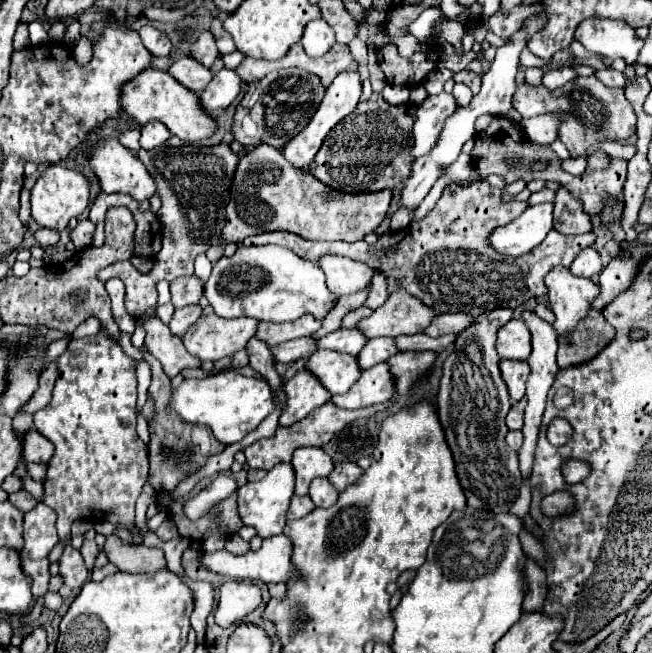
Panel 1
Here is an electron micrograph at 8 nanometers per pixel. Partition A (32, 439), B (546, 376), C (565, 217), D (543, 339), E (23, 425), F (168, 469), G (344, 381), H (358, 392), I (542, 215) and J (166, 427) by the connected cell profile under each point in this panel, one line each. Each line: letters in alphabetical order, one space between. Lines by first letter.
A
B D
C
E
F J
G
H
I

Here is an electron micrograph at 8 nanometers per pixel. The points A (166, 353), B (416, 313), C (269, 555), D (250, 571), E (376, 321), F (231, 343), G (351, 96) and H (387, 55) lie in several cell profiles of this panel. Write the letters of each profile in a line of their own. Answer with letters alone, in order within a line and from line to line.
A
B E
C D
F
G
H

